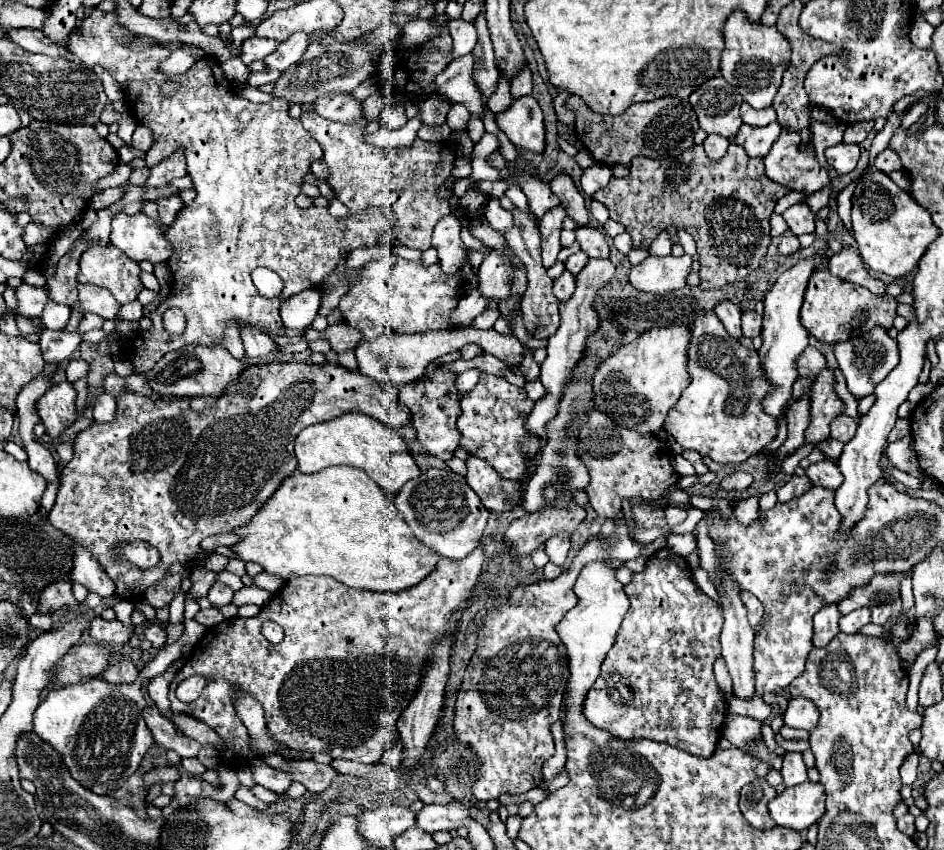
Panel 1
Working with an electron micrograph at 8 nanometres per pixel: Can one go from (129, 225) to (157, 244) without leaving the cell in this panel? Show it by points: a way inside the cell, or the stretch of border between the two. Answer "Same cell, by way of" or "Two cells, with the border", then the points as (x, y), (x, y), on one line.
Same cell, by way of (145, 232)

